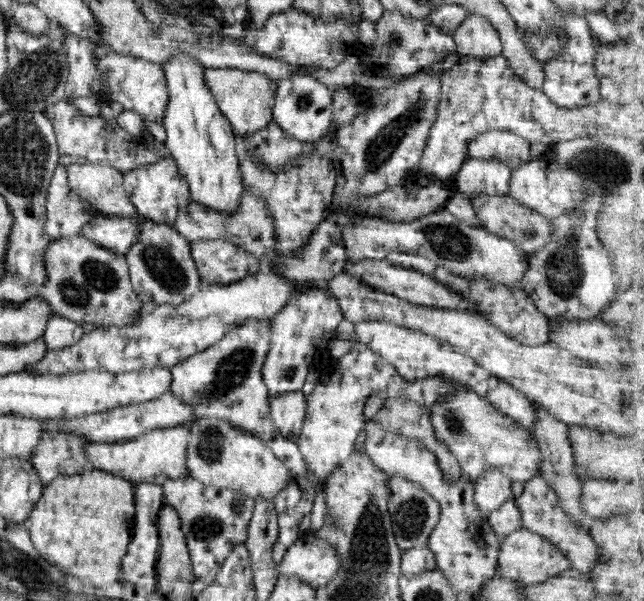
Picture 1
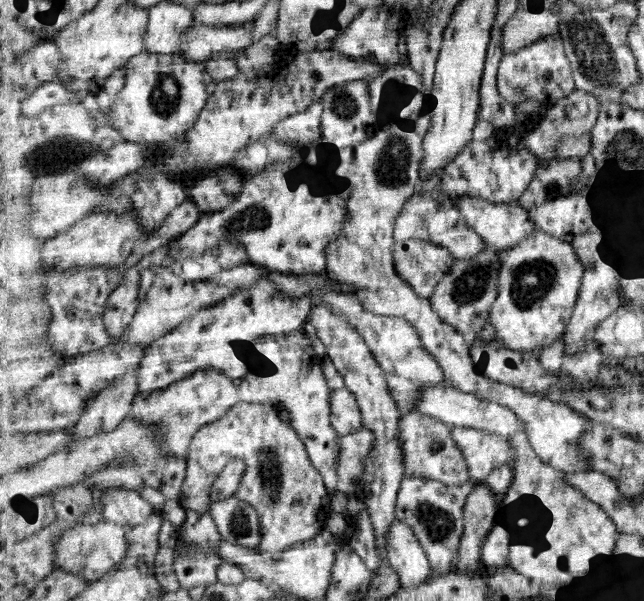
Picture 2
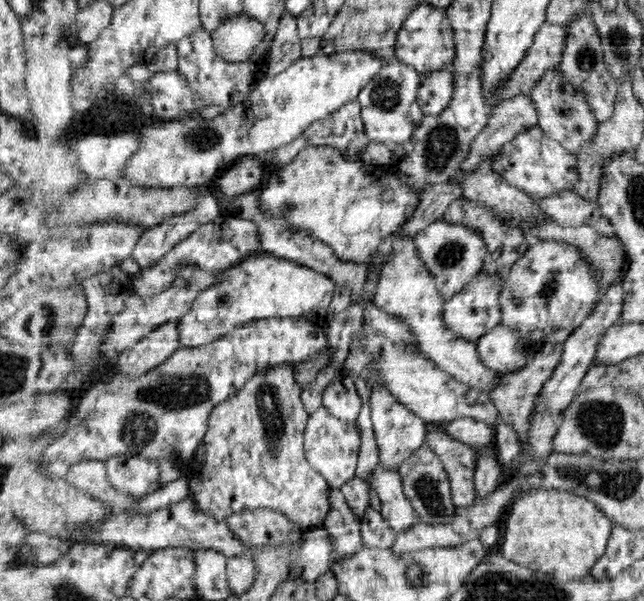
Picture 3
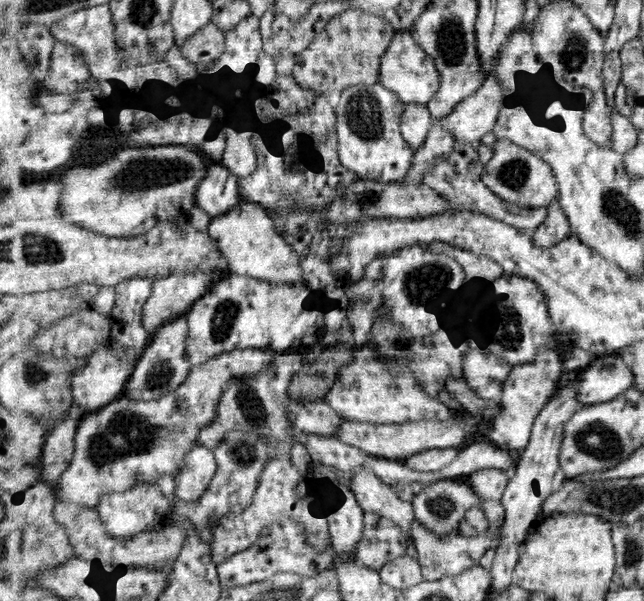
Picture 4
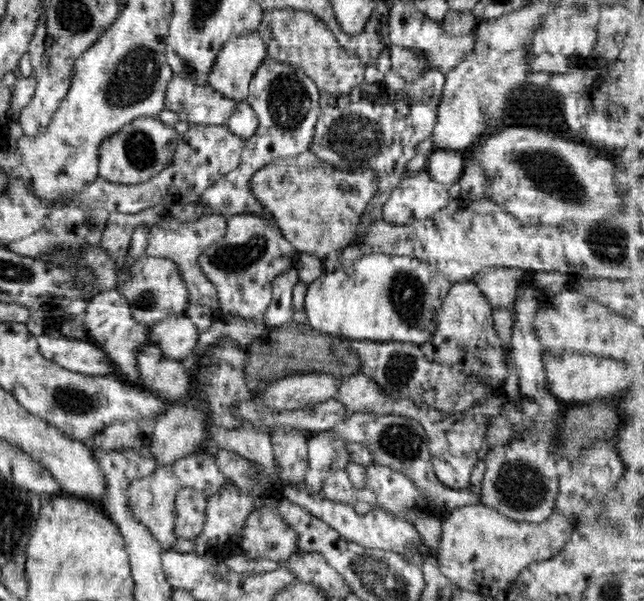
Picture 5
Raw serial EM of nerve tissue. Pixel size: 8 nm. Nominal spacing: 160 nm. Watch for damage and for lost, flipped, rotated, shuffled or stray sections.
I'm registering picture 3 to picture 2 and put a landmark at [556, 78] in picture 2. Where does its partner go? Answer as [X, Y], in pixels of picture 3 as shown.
[590, 91]

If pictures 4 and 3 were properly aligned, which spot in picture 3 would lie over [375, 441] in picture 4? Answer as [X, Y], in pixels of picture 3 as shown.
[377, 411]

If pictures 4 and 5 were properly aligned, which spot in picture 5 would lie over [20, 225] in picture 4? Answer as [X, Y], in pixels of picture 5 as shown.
[628, 205]

